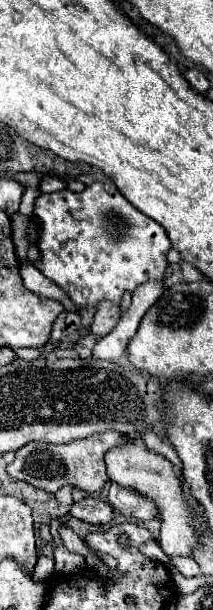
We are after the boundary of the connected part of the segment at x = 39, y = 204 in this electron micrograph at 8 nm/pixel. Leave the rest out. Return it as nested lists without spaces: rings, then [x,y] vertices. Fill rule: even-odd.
[[[111,181],[93,183],[81,193],[73,193],[69,189],[61,193],[43,193],[35,201],[33,215],[39,221],[41,261],[37,269],[53,279],[59,287],[63,287],[79,309],[95,307],[103,299],[121,303],[121,295],[125,291],[135,291],[135,287],[145,281],[163,279],[167,267],[165,253],[171,249],[165,229],[157,221],[135,209]]]

